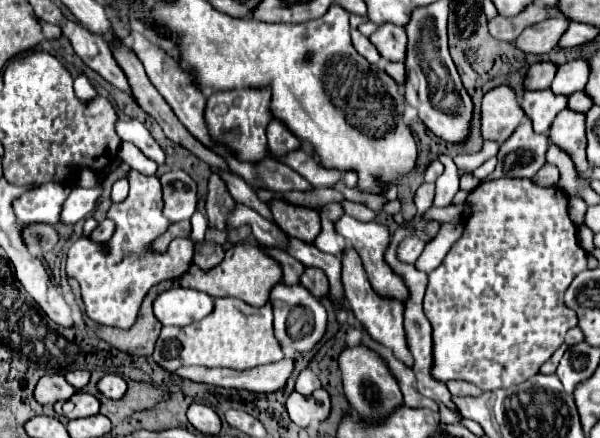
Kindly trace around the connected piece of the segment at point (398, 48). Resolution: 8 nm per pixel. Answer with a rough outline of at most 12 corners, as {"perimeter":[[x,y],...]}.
{"perimeter":[[384,22],[370,42],[386,60],[404,62],[406,32]]}

